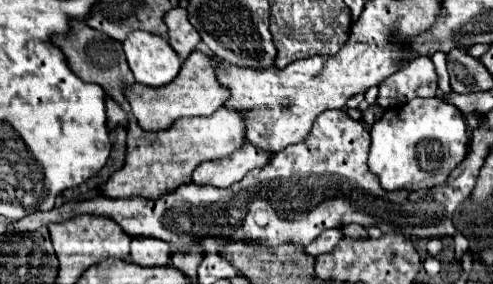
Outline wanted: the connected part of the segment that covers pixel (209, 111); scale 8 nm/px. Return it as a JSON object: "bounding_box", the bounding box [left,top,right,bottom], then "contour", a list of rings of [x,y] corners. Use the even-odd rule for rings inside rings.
{"bounding_box":[124,50,230,130],"contour":[[[194,50],[184,60],[180,74],[174,78],[174,82],[160,88],[152,88],[136,82],[132,86],[126,86],[124,94],[126,94],[126,100],[130,102],[132,114],[136,116],[138,124],[144,130],[168,130],[176,120],[186,116],[212,116],[220,106],[224,106],[226,96],[230,96],[226,88],[218,86],[218,80],[212,68],[212,54],[204,54],[200,50]]]}

